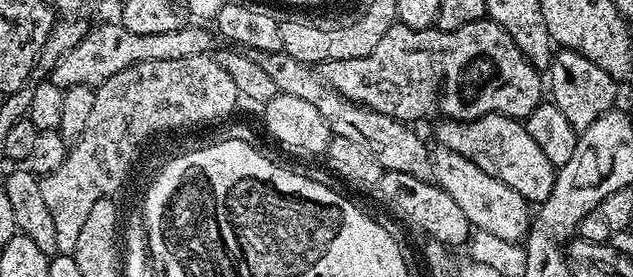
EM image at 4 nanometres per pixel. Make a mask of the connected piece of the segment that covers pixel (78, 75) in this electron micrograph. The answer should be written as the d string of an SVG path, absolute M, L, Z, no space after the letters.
M118 21L100 23L89 26L88 32L63 55L50 72L50 82L55 87L73 87L74 85L90 85L97 88L114 73L122 73L122 69L130 69L130 65L142 61L178 61L182 57L198 57L209 54L213 50L213 32L207 31L204 25L189 25L182 29L174 29L171 33L130 33Z

